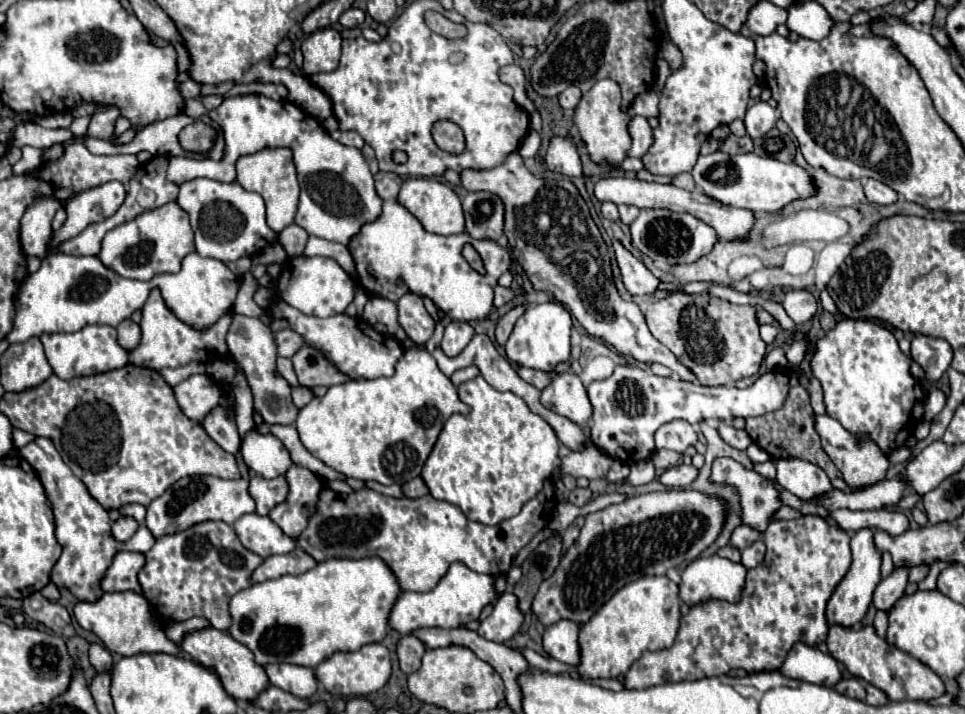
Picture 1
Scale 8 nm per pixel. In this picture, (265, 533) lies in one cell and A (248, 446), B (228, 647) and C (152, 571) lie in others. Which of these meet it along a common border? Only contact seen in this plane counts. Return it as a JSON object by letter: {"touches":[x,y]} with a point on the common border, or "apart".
{"A":"apart","B":"apart","C":{"touches":[244,545]}}

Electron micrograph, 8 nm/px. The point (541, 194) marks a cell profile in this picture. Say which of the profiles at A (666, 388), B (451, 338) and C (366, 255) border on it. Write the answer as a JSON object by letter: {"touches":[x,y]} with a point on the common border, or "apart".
{"A":{"touches":[684,379]},"B":"apart","C":{"touches":[510,254]}}

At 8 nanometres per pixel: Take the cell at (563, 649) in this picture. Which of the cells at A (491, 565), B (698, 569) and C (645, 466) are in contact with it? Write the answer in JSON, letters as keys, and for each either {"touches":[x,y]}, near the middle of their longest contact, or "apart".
{"A":"apart","B":"apart","C":"apart"}

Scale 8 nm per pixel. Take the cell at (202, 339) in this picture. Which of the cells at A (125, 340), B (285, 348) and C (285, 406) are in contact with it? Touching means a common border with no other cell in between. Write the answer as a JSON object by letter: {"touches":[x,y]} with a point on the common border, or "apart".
{"A":{"touches":[140,339]},"B":"apart","C":{"touches":[226,335]}}

